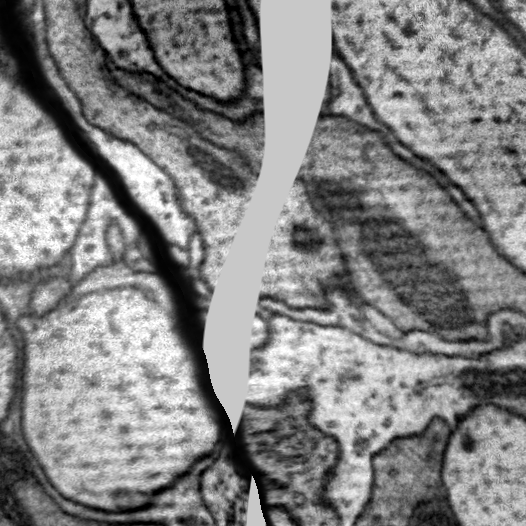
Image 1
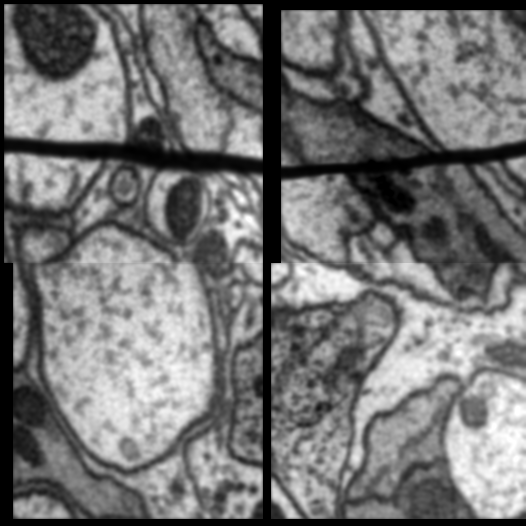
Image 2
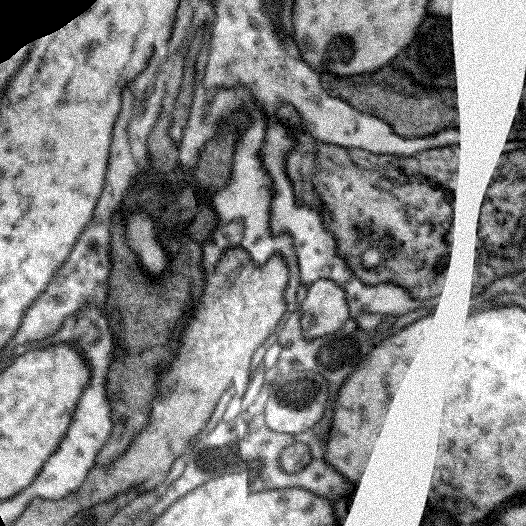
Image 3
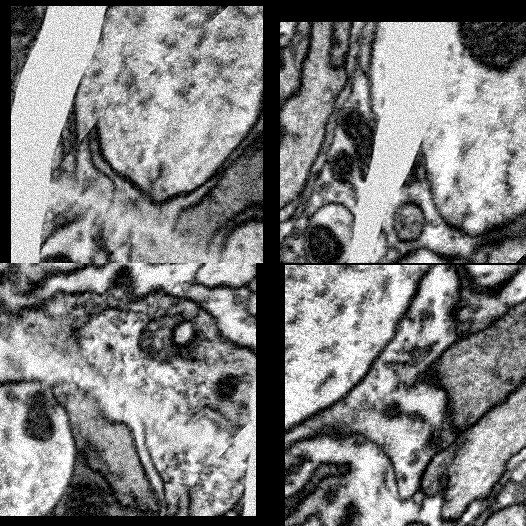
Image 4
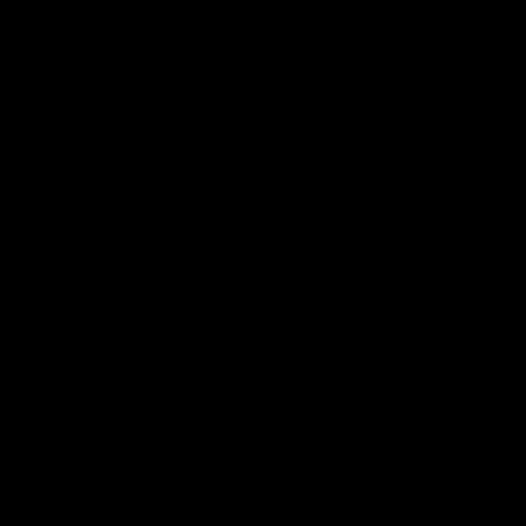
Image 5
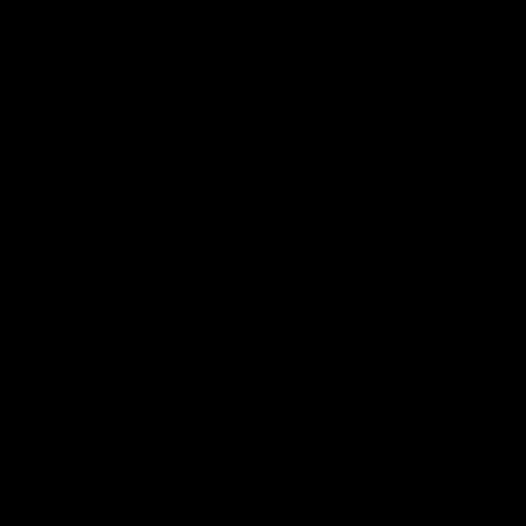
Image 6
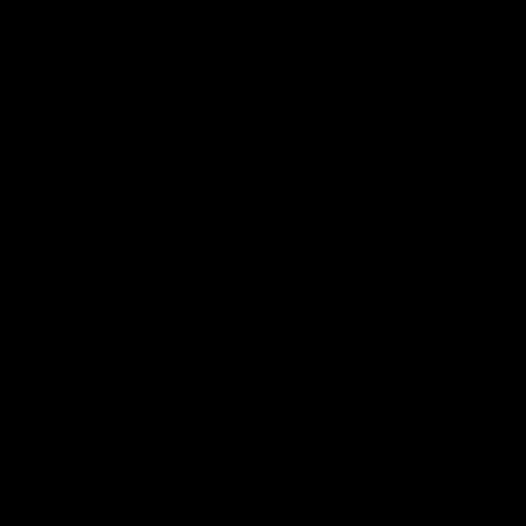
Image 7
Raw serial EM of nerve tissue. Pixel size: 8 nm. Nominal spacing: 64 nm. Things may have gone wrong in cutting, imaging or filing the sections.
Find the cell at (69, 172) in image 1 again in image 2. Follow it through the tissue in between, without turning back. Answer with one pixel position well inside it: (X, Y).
(49, 91)

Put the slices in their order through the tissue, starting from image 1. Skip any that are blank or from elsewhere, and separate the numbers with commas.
1, 2, 3, 4

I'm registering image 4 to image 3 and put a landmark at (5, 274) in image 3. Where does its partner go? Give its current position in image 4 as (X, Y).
(383, 275)

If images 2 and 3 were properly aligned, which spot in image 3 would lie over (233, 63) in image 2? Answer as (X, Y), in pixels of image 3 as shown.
(122, 411)

